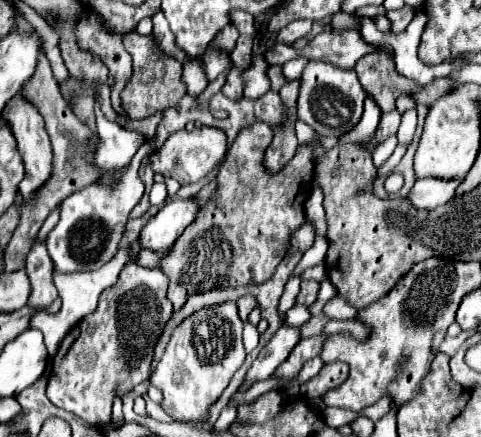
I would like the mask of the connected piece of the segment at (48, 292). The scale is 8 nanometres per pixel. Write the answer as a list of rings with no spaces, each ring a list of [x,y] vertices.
[[[38,241],[32,247],[32,251],[28,253],[26,273],[28,273],[30,283],[32,283],[32,295],[30,295],[28,305],[32,305],[36,309],[48,307],[58,297],[58,291],[56,291],[56,285],[52,281],[54,263],[46,251],[44,241]]]

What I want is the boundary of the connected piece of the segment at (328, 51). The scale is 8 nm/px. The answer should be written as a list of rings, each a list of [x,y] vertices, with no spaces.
[[[332,29],[318,33],[310,43],[312,59],[334,63],[340,69],[352,69],[356,61],[372,51],[388,51],[394,59],[394,51],[388,45],[366,43],[358,29]]]

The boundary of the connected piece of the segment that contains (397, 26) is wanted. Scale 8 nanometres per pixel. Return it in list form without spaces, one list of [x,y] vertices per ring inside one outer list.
[[[404,7],[400,11],[388,11],[386,17],[388,17],[390,25],[392,25],[392,33],[404,31],[406,25],[410,23],[410,19],[414,17],[414,13],[416,13],[416,9],[412,9],[412,7]]]

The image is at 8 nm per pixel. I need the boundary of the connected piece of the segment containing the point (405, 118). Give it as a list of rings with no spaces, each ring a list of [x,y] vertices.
[[[408,109],[402,115],[402,123],[400,123],[400,129],[398,129],[398,141],[410,143],[412,137],[414,137],[414,131],[416,131],[416,109]]]

